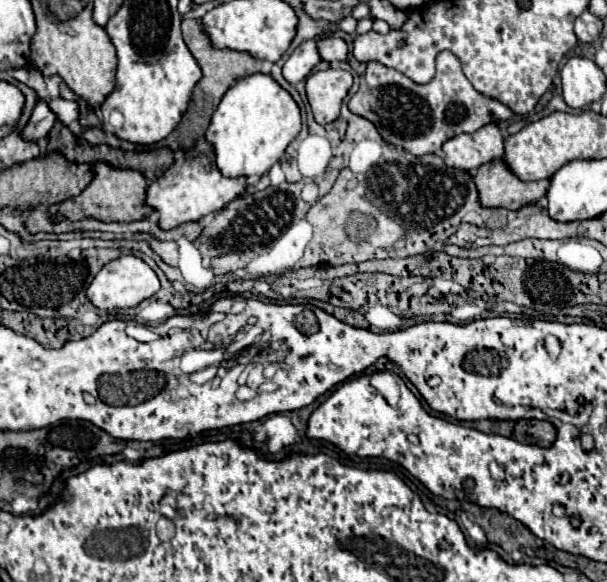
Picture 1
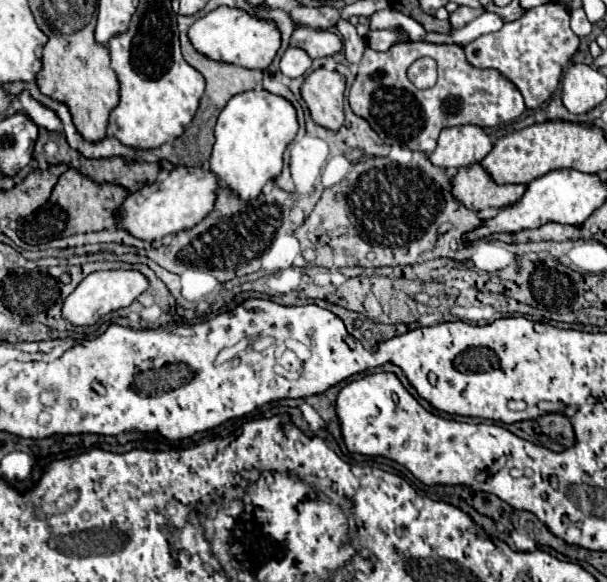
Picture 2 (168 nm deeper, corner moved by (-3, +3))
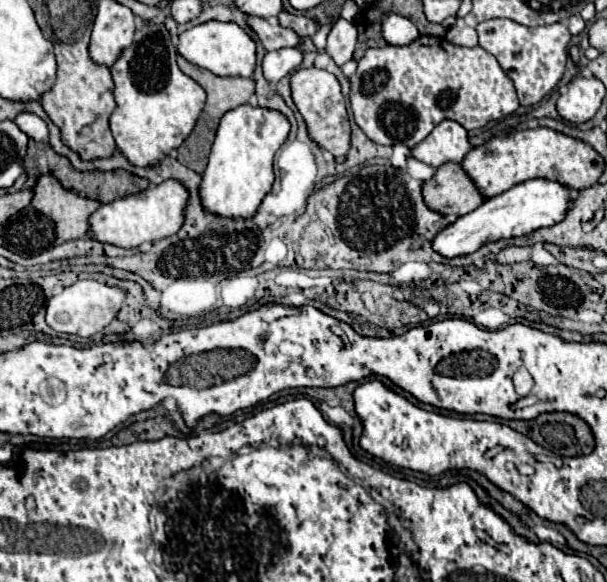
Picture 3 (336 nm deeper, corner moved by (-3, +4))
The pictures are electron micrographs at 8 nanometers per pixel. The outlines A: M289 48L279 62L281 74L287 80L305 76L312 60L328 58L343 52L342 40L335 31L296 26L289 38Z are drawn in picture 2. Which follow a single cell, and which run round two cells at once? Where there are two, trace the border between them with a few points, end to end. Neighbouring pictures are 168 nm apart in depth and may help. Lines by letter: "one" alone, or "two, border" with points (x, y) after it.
A: two, border (289, 46), (297, 46), (311, 60)

